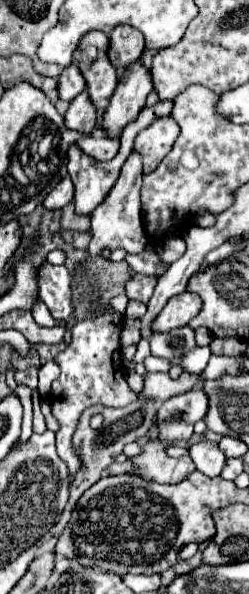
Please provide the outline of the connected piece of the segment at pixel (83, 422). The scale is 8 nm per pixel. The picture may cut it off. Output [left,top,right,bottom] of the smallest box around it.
[70,402,156,504]

